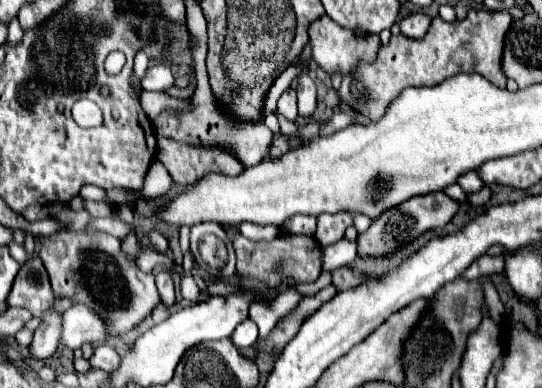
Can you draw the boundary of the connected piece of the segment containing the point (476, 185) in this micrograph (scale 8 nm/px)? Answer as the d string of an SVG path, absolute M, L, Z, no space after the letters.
M466 171L464 175L460 175L460 179L456 181L466 193L476 193L482 189L482 183L480 183L480 177L476 171Z

